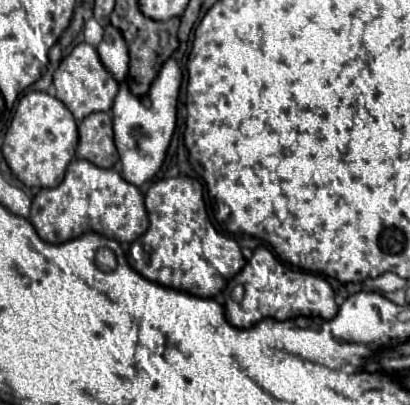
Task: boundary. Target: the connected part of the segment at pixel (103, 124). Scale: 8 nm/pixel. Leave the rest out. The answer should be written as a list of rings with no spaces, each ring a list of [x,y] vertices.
[[[107,112],[89,114],[79,126],[79,146],[77,158],[89,160],[101,168],[113,168],[119,160],[115,142],[113,142],[113,126],[111,116]]]

